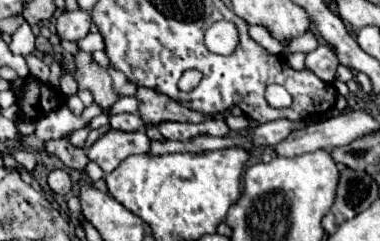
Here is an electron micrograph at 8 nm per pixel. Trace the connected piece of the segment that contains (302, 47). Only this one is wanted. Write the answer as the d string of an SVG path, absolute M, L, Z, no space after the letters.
M307 31L305 35L301 35L301 37L297 37L297 39L293 39L285 49L283 49L283 57L287 57L287 55L291 55L291 53L311 53L315 49L315 37L313 37L313 33L311 31Z

